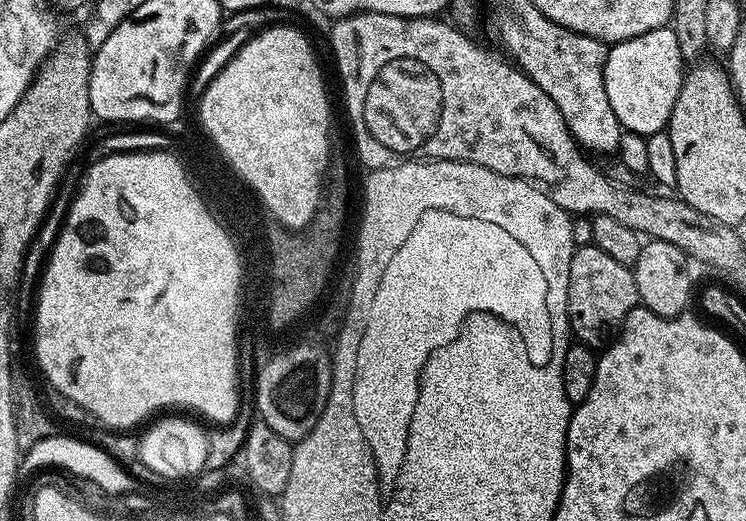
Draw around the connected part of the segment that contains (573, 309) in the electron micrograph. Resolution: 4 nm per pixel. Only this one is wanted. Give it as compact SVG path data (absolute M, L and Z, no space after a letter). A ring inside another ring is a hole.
M580 246L573 251L568 283L568 326L577 341L593 342L603 332L619 329L626 314L639 304L638 286L629 265L610 258L610 254L595 246Z

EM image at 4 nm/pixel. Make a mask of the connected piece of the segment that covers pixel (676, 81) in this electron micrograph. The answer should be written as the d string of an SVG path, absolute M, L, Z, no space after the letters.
M671 26L638 34L608 48L604 63L606 98L610 98L610 106L623 131L637 132L647 138L667 129L686 75L684 65L686 59Z

